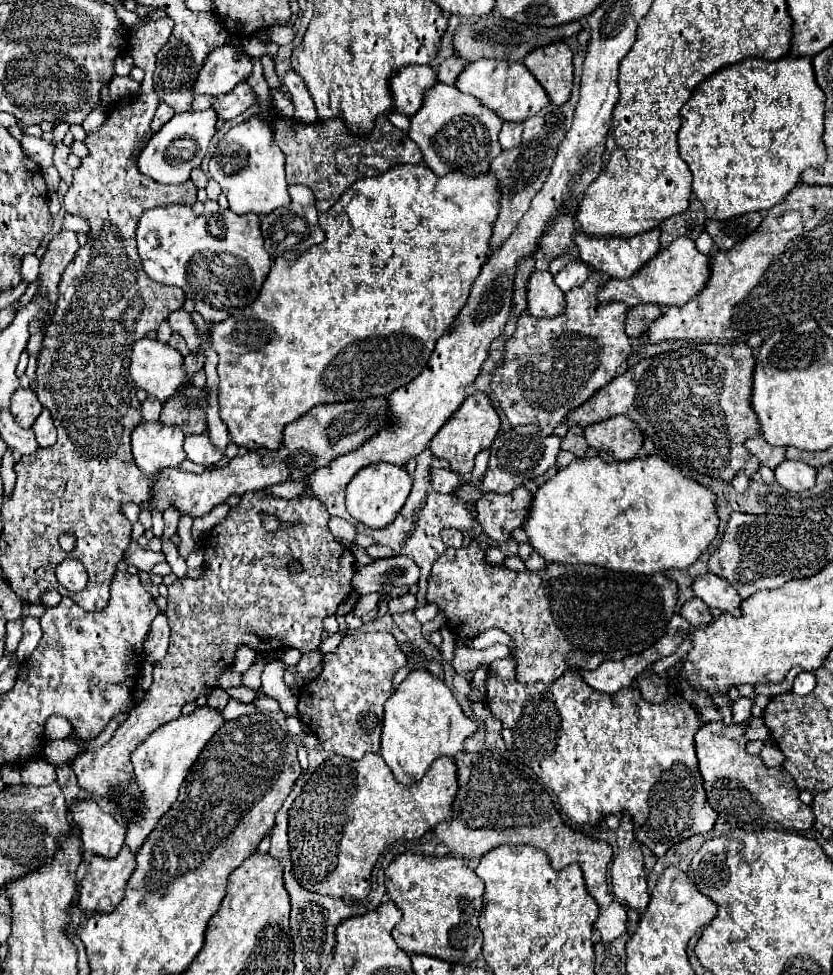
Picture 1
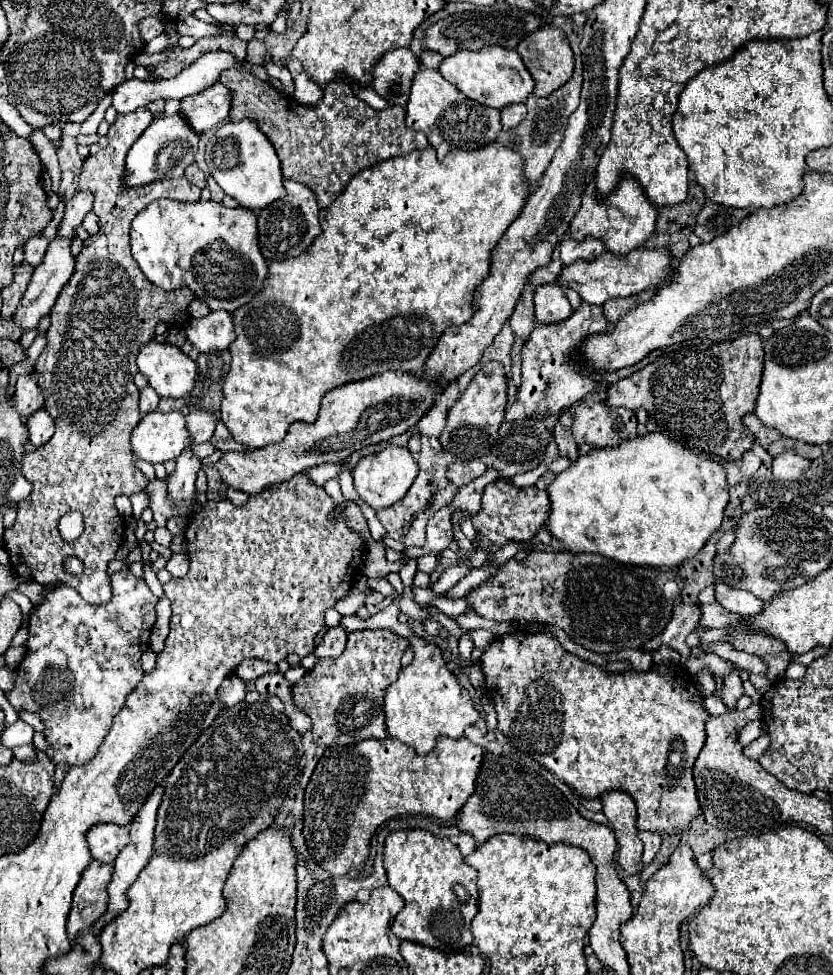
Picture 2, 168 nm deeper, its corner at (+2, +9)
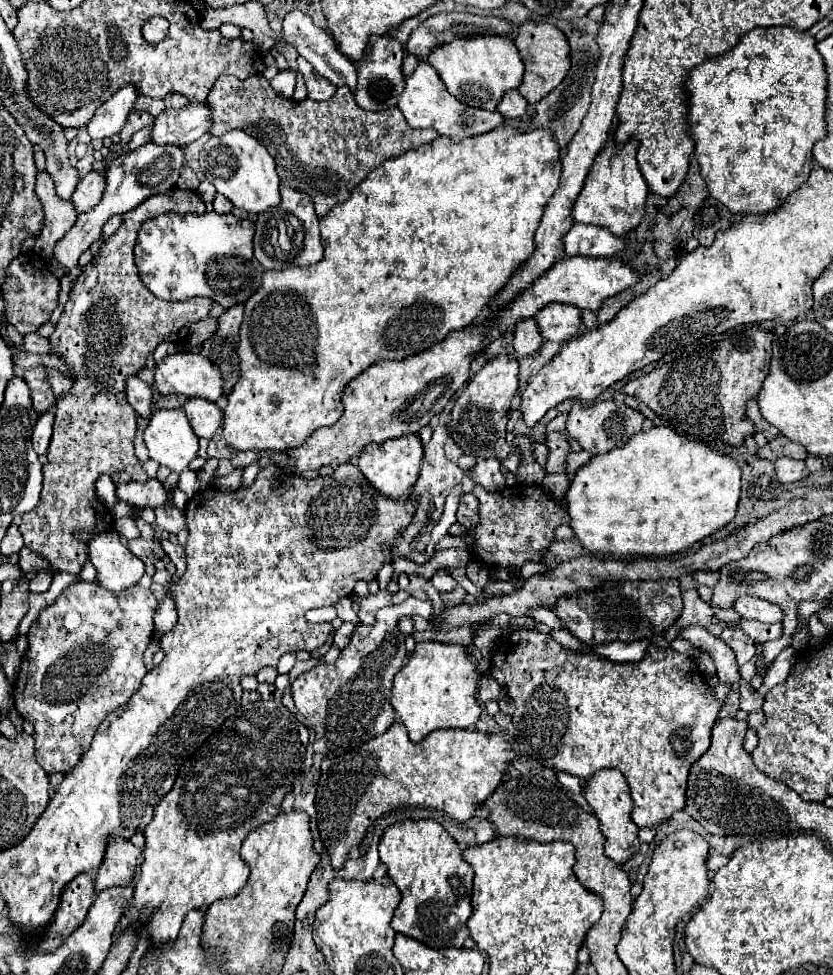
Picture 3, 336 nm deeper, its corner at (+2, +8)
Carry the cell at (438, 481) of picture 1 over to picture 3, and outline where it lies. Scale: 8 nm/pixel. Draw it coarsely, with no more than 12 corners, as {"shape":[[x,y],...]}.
{"shape":[[497,458],[477,460],[469,476],[495,492],[505,488]]}

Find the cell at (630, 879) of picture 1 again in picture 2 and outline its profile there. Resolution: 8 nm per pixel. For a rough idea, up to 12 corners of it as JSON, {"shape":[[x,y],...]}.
{"shape":[[617,789],[601,797],[619,845],[617,863],[641,873],[643,843],[631,795]]}

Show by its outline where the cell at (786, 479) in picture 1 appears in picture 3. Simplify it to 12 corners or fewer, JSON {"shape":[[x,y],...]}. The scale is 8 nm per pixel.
{"shape":[[775,460],[779,482],[797,482],[809,476],[803,460]]}

